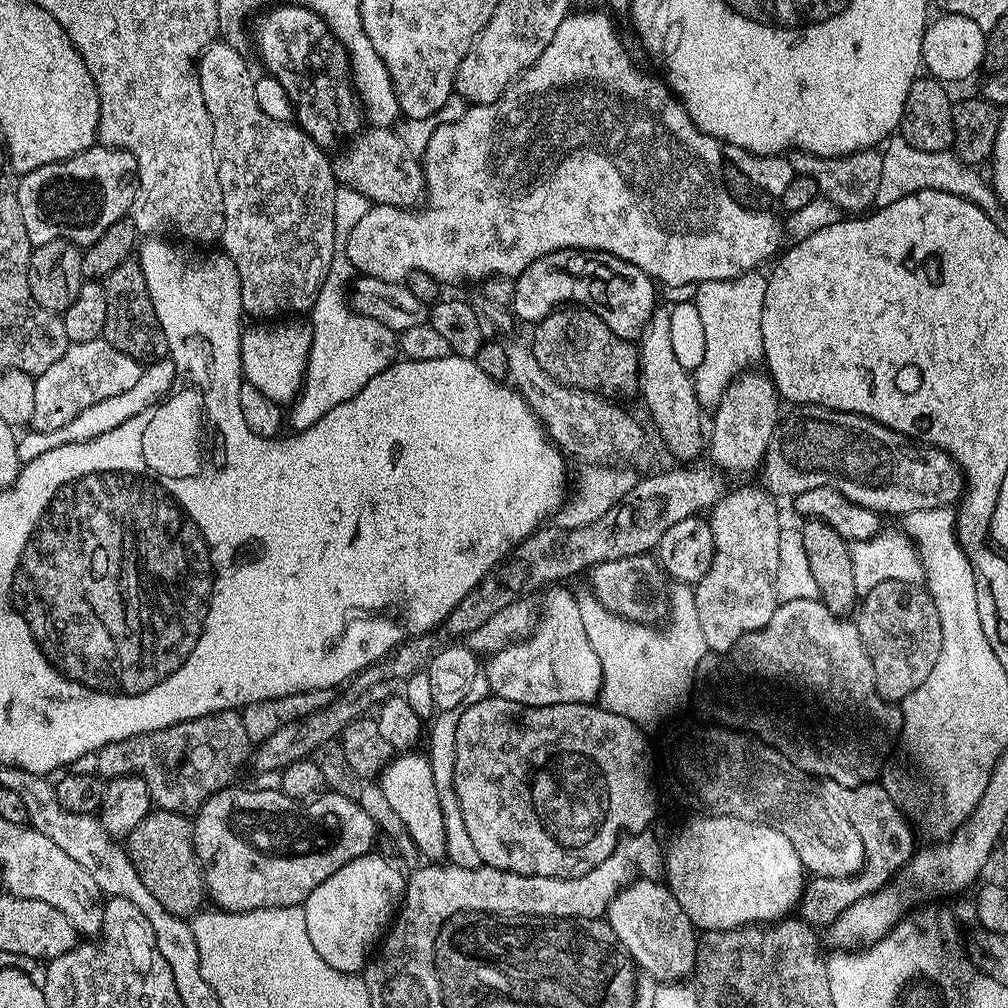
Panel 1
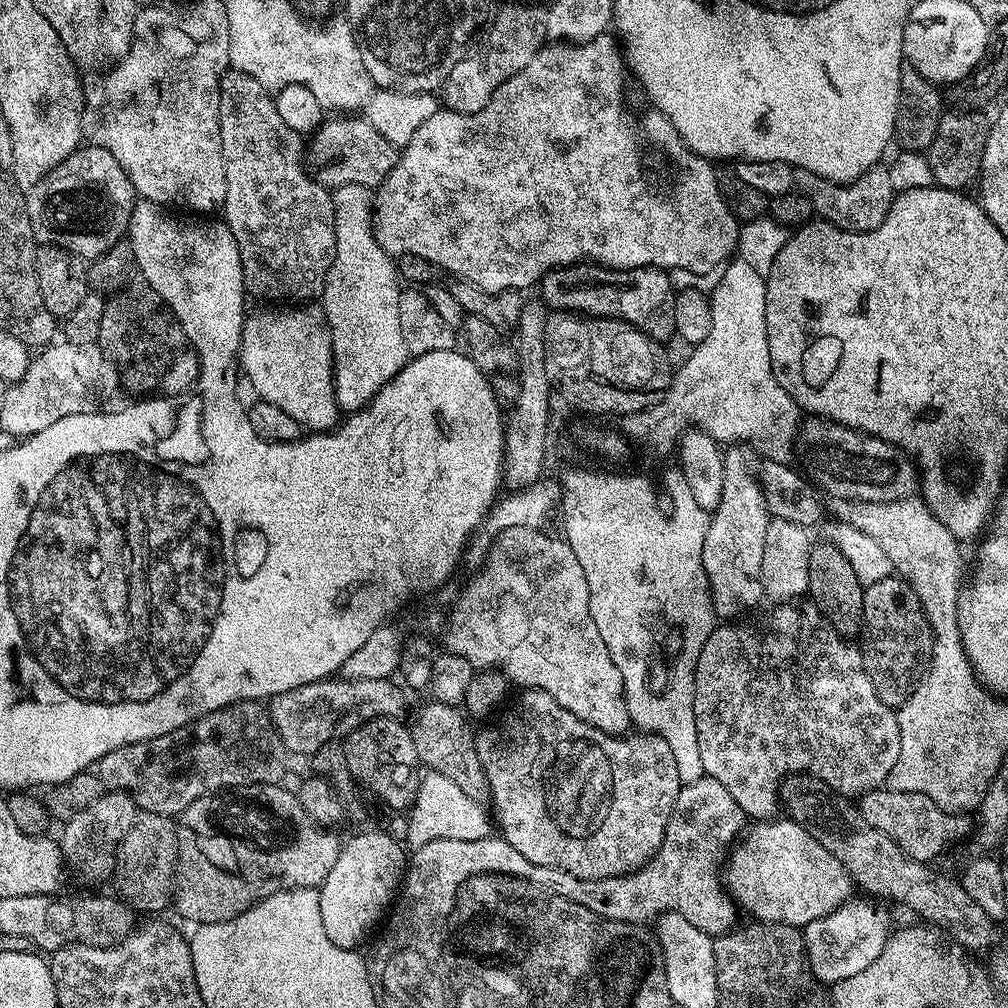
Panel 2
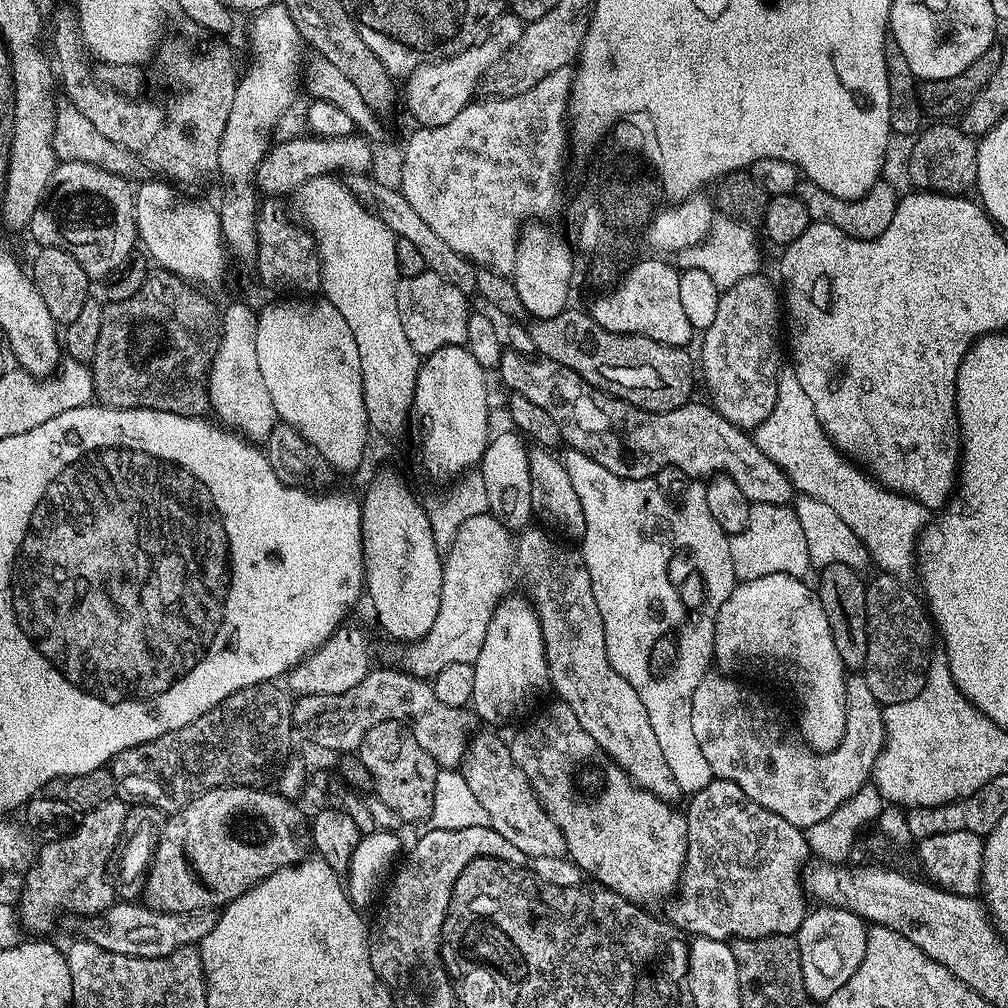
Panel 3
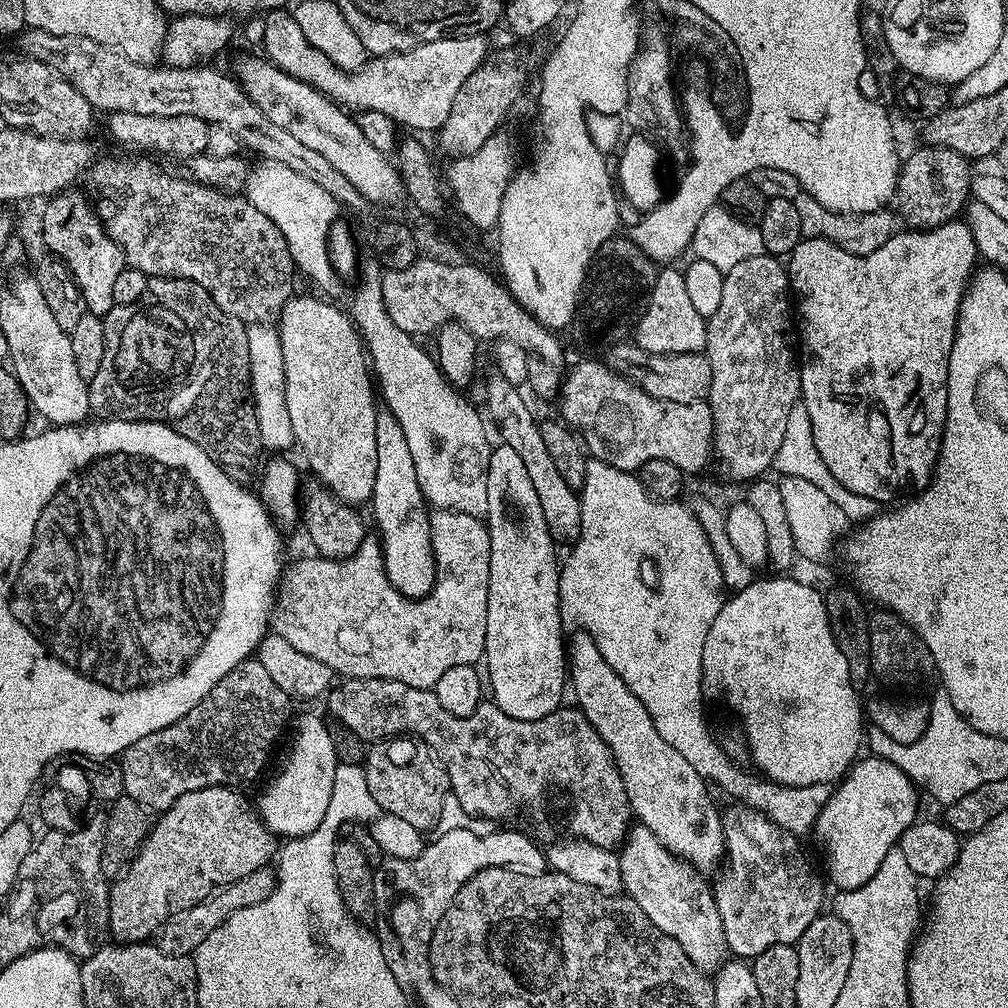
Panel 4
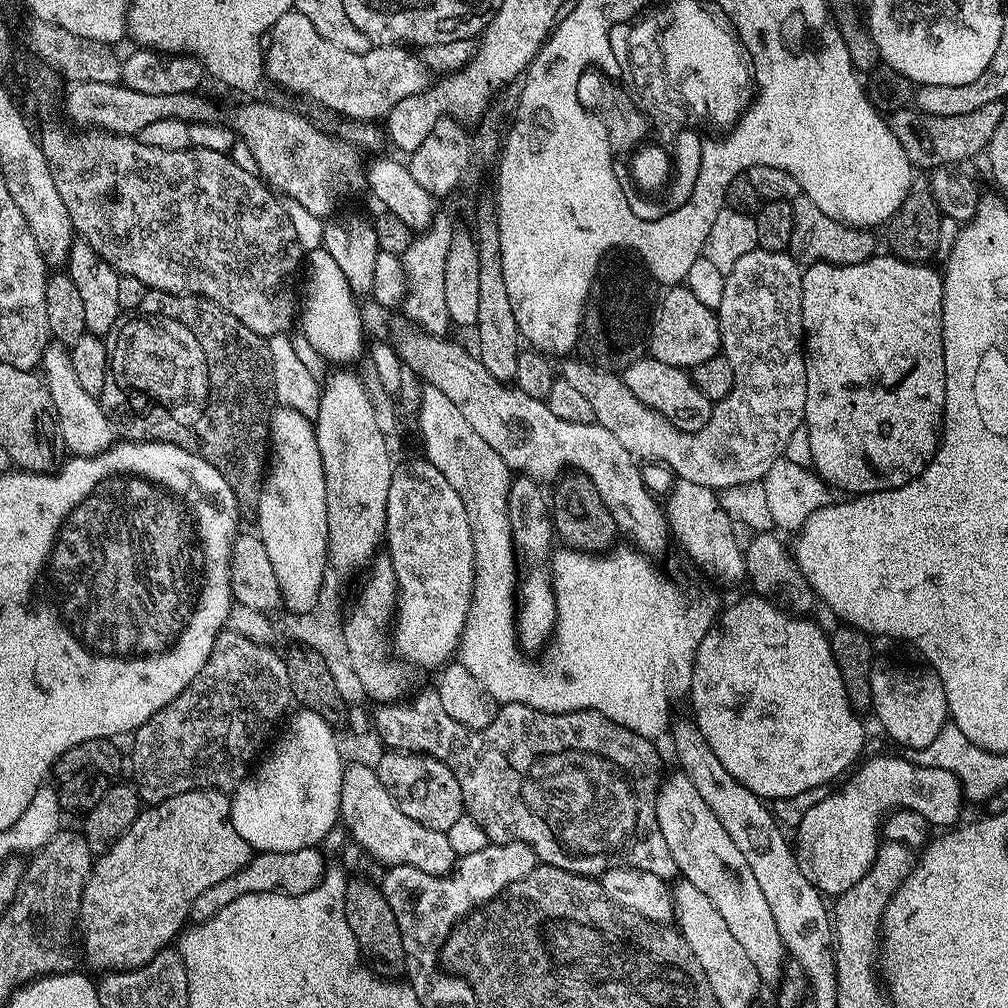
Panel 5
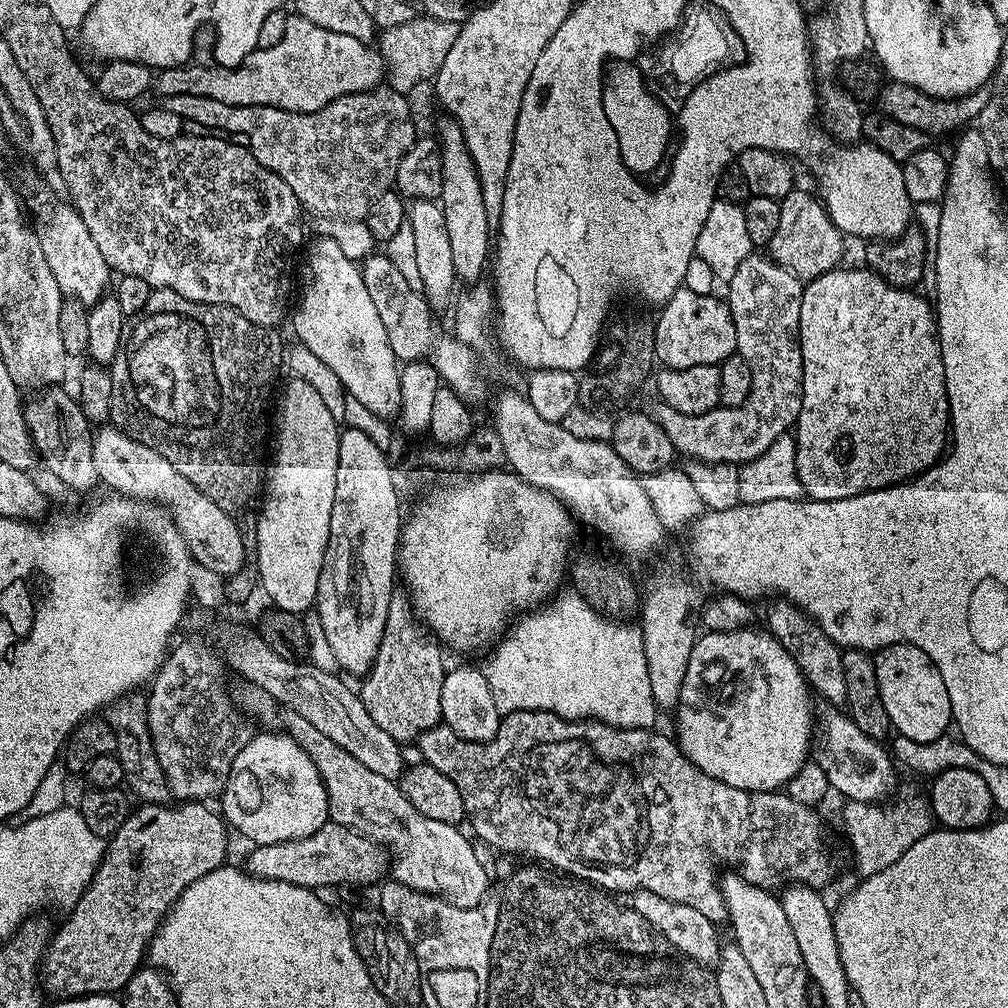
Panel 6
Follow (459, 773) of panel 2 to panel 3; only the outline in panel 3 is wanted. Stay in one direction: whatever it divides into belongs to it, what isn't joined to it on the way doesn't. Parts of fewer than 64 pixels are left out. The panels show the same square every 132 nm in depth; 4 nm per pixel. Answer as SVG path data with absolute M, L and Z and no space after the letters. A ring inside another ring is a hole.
M477 731L471 737L462 761L462 773L471 793L478 798L478 802L489 815L488 827L498 830L498 834L502 834L506 842L518 846L525 858L551 858L560 855L563 857L568 847L562 830L536 797L536 791L532 789L524 771L514 762L509 745L505 741L503 744L492 733L495 731L486 731L490 732Z

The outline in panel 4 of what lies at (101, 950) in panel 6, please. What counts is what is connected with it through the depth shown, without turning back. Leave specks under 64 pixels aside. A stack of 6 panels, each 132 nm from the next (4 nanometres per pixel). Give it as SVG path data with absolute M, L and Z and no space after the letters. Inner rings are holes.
M232 786L194 790L193 792L182 794L166 811L159 813L157 820L160 821L153 828L151 825L150 831L145 835L138 851L131 857L130 863L116 877L114 883L108 889L108 930L113 941L126 944L138 944L147 941L159 933L160 927L166 923L174 910L194 902L202 902L202 898L206 898L212 892L215 892L217 888L225 888L230 882L238 882L238 878L246 878L246 874L254 874L254 870L269 867L270 861L268 859L271 856L273 859L278 852L277 837L265 826L264 821L260 818L259 811L254 807L253 801L251 804L240 792L243 791L237 790Z

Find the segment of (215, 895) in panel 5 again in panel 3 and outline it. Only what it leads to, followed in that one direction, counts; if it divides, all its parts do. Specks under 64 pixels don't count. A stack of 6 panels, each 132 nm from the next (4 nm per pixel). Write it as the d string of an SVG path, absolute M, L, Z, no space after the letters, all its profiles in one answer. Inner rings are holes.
M113 902L105 912L89 916L83 921L83 939L102 946L114 954L134 958L162 958L179 948L199 945L214 930L217 913L211 908L193 912L160 912L143 902Z

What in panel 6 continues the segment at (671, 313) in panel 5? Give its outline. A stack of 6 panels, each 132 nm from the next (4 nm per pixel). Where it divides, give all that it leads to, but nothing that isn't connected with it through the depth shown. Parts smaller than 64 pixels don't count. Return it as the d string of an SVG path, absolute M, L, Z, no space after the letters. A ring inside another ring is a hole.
M681 286L659 309L660 317L655 317L656 333L654 346L656 360L665 368L689 368L690 366L719 365L726 357L736 352L736 331L734 318L730 314L727 303L719 300L719 295L694 294Z

